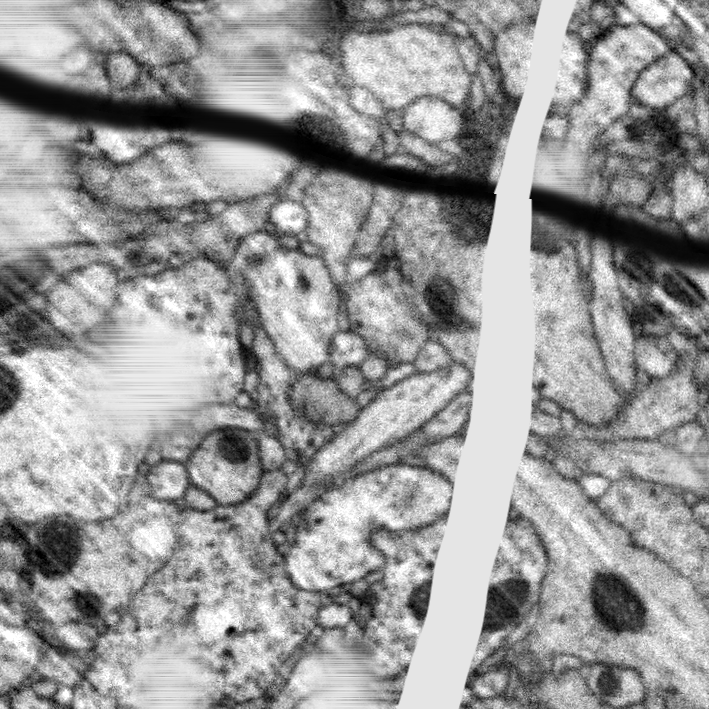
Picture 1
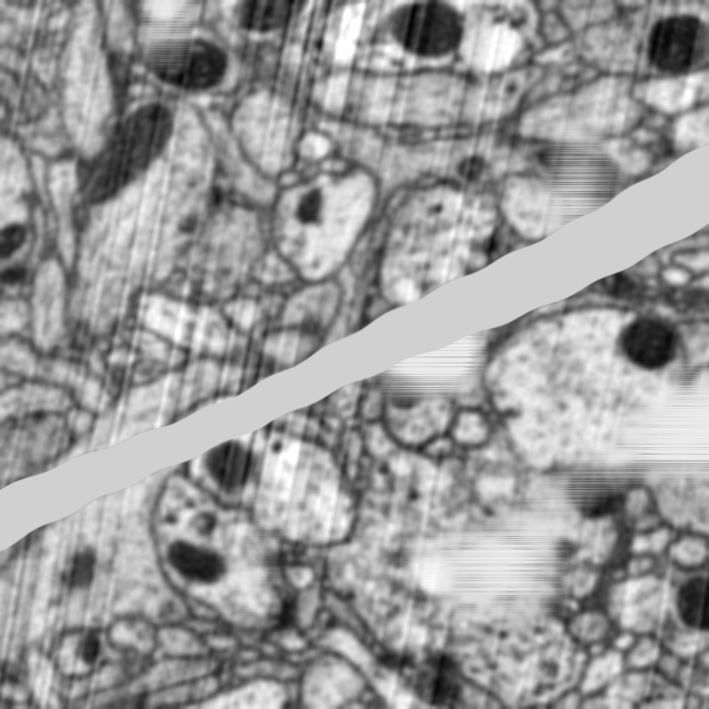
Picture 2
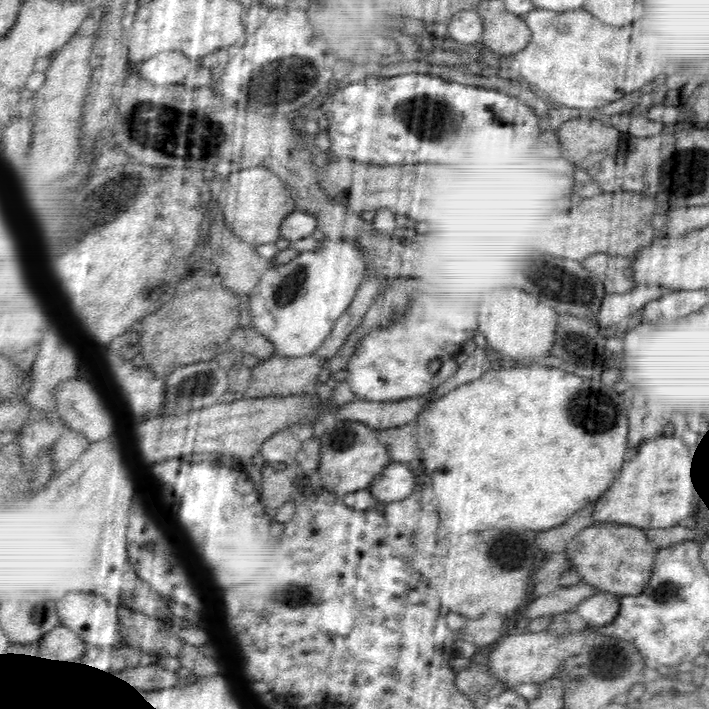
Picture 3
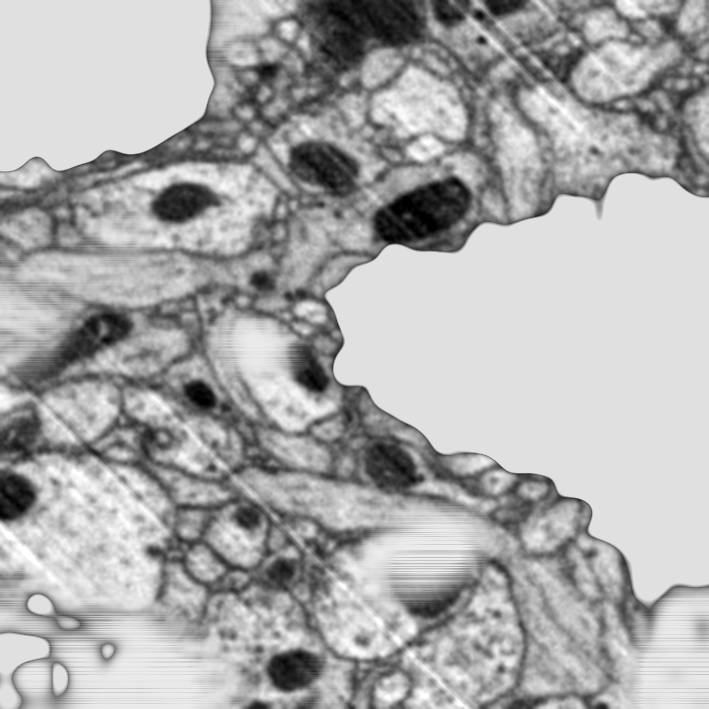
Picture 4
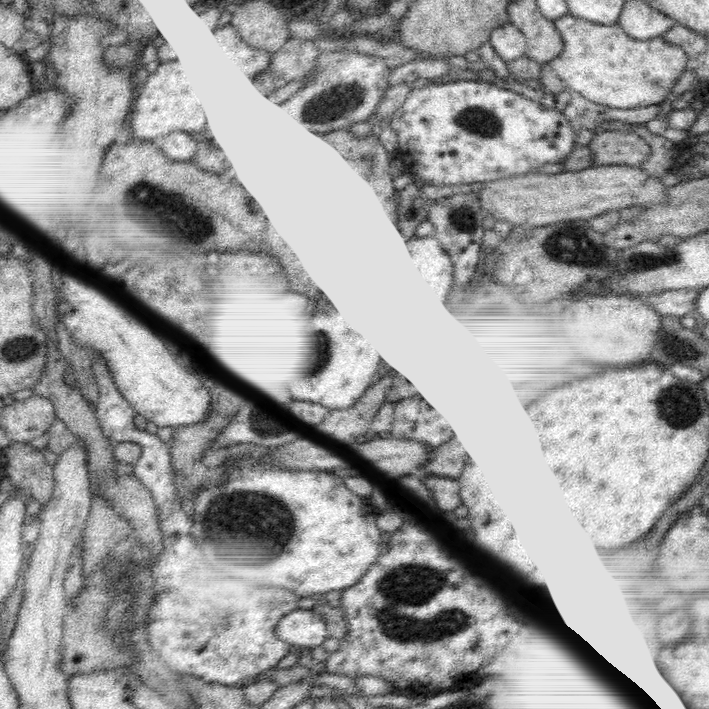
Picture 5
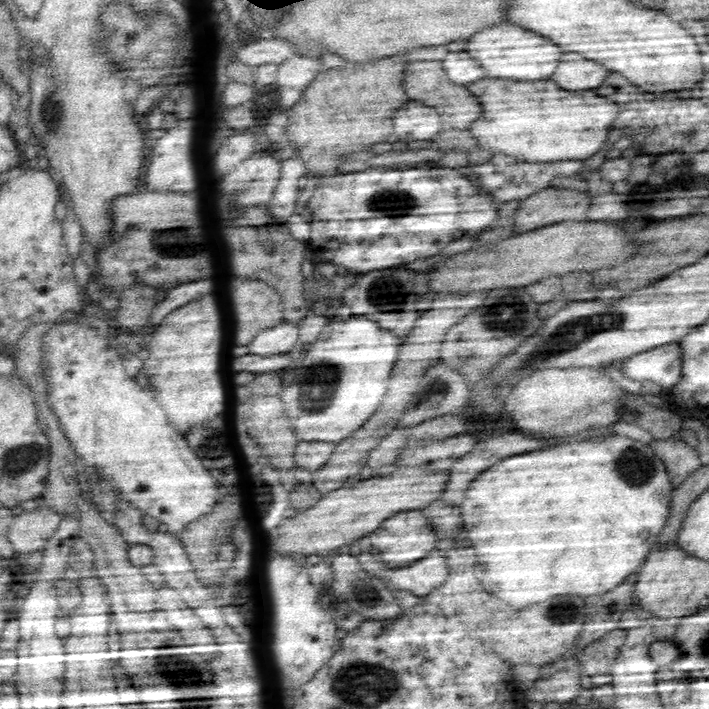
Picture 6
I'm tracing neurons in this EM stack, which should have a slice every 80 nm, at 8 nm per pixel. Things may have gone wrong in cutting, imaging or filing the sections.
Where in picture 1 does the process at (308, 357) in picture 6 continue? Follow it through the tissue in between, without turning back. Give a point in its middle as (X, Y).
(296, 303)

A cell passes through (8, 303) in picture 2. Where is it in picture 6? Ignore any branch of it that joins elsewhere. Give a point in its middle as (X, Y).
(31, 531)

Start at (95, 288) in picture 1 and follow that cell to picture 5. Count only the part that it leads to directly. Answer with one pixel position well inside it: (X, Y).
(604, 329)

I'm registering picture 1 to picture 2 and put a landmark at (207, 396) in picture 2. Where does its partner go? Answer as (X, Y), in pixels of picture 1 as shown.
(414, 466)

